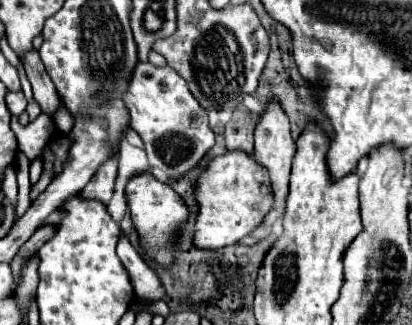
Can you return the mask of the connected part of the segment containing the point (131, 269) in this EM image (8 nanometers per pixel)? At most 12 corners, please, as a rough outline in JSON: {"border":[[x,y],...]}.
{"border":[[126,237],[118,257],[130,275],[136,297],[164,299],[160,279]]}

